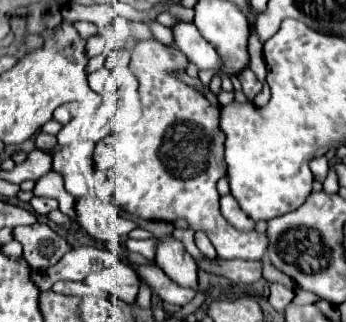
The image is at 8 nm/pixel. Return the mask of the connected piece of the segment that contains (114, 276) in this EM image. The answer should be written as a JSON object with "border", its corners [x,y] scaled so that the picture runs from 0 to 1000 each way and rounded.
{"border":[[[335,811],[324,829],[295,835],[289,848],[266,848],[254,866],[243,866],[243,879],[329,916],[358,941],[382,941],[399,910],[399,854],[353,811]]]}

